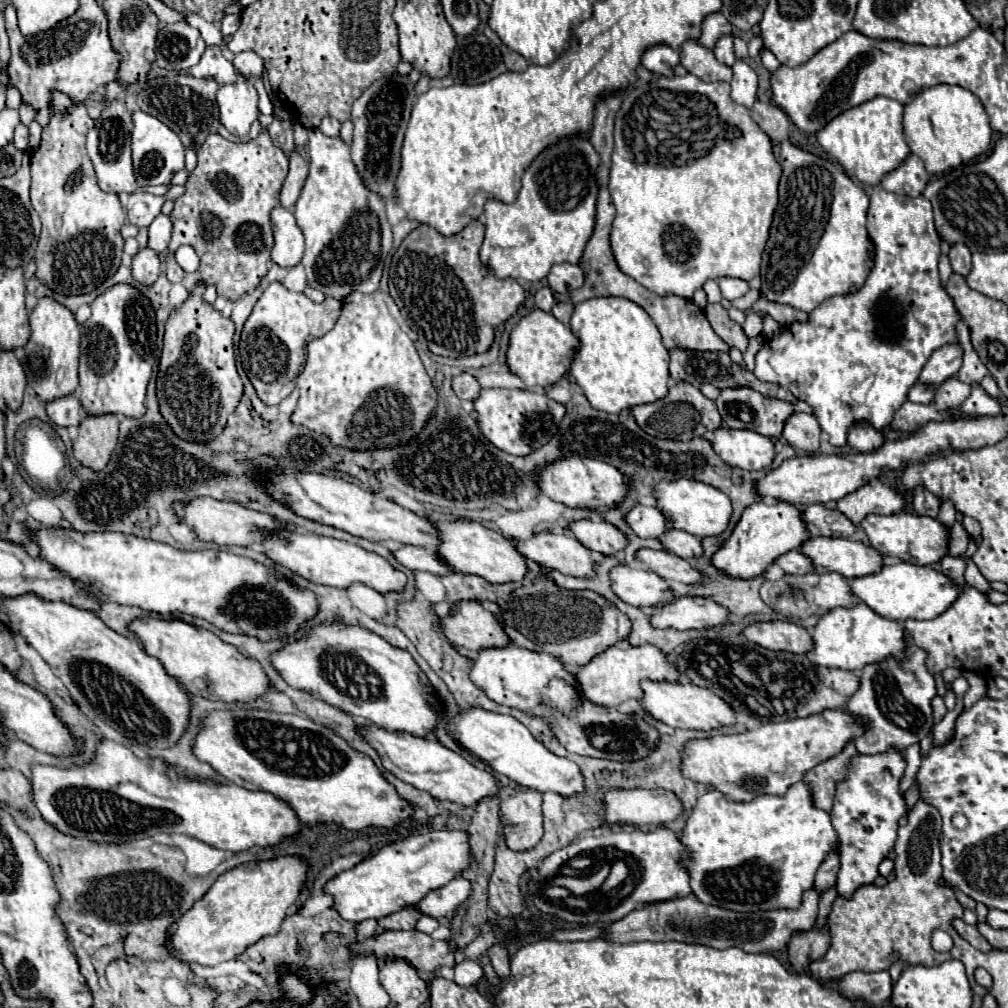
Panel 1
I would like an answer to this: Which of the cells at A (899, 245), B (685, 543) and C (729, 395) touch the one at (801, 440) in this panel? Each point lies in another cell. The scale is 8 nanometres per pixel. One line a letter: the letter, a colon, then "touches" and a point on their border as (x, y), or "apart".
A: touches (817, 424)
B: apart
C: touches (789, 417)

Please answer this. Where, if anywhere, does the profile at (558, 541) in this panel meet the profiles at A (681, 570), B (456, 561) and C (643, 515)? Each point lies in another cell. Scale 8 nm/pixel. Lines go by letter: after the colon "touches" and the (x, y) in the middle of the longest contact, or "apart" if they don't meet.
A: apart
B: touches (517, 551)
C: apart

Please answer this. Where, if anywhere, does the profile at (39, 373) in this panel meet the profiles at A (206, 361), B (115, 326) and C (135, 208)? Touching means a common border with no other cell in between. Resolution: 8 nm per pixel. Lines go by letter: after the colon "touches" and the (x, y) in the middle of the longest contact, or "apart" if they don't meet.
A: apart
B: touches (78, 359)
C: apart

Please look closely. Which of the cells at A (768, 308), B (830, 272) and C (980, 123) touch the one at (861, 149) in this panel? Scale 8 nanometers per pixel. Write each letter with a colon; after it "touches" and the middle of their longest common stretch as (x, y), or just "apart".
A: apart
B: touches (846, 172)
C: touches (903, 131)

